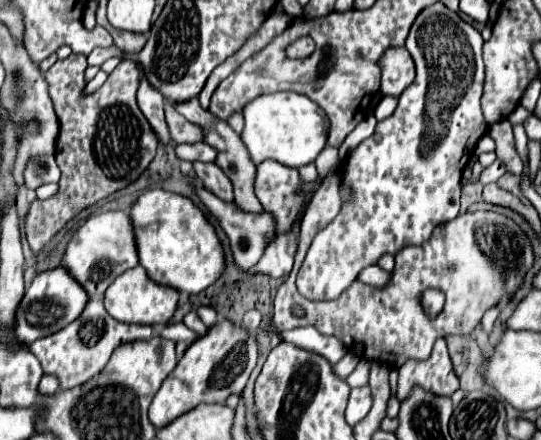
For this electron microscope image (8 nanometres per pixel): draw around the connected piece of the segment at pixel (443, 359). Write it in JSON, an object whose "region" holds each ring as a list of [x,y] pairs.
{"region":[[[443,339],[435,341],[429,359],[407,359],[399,367],[397,397],[401,401],[407,397],[411,385],[421,385],[423,389],[429,389],[437,395],[453,395],[459,389],[459,379],[451,367]]]}

